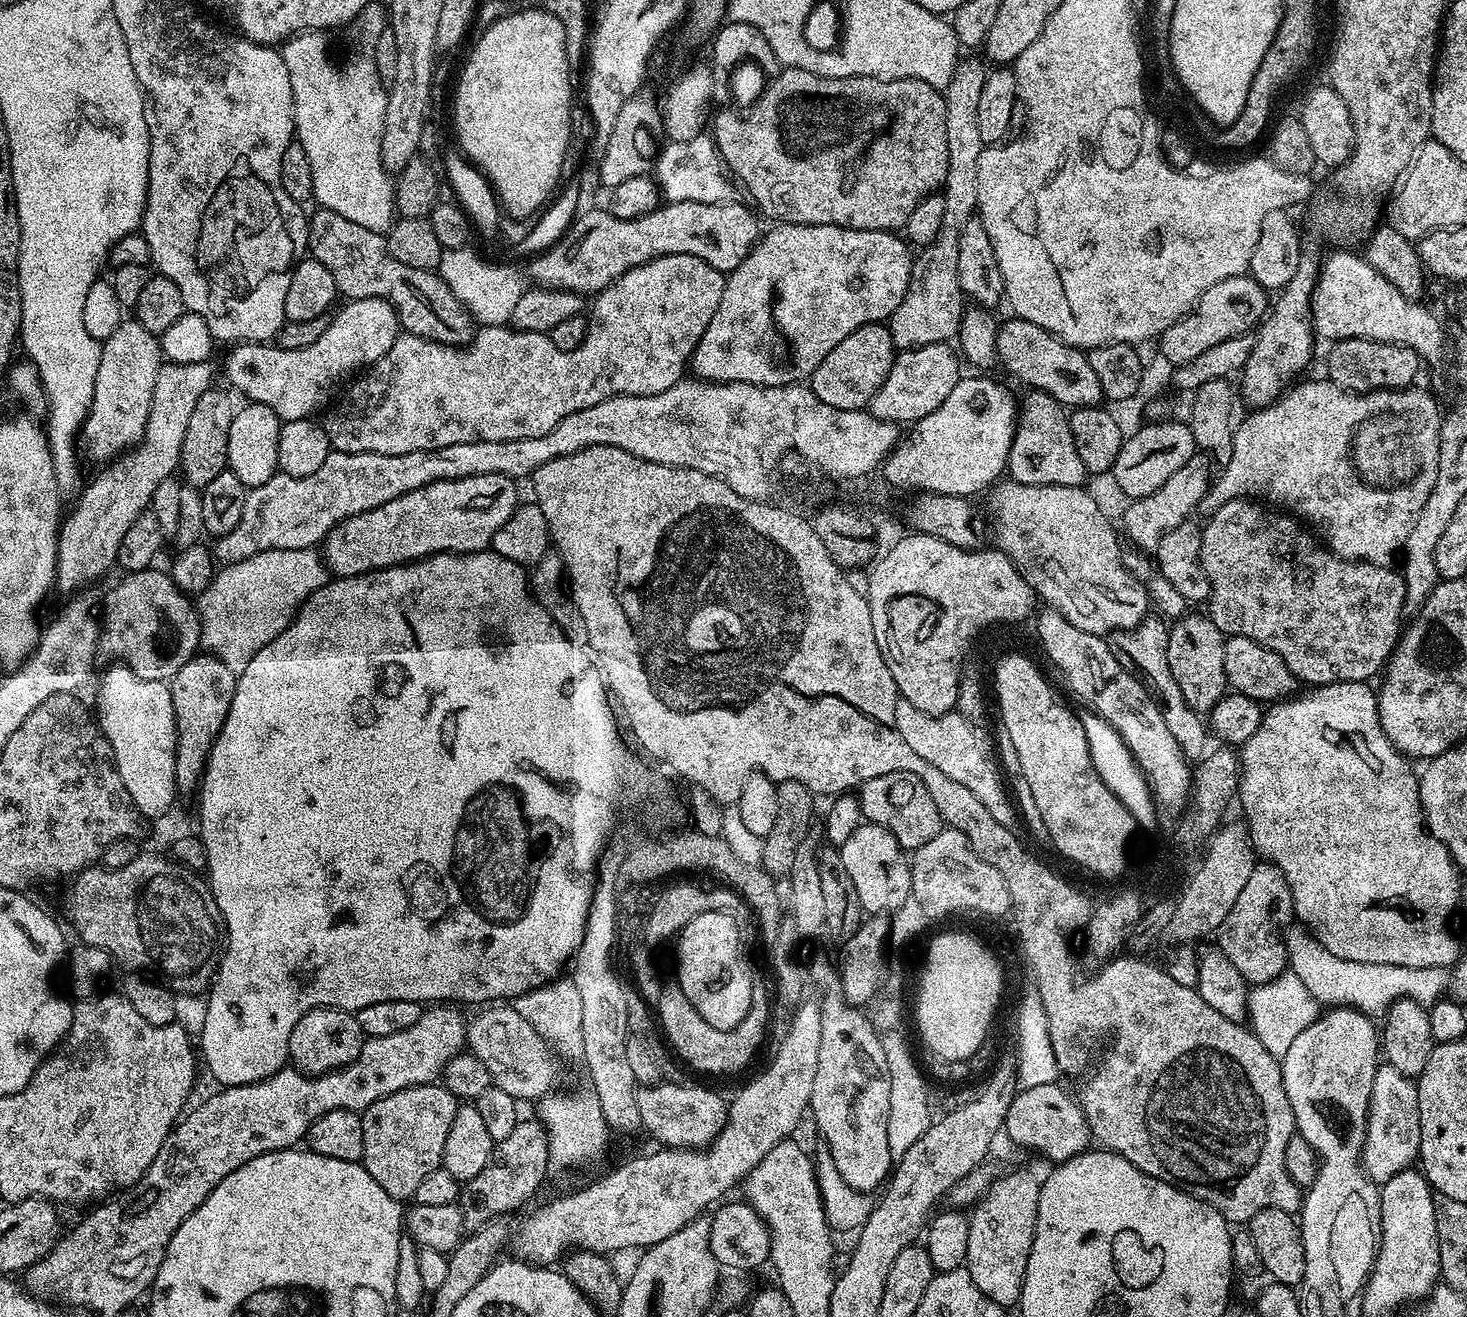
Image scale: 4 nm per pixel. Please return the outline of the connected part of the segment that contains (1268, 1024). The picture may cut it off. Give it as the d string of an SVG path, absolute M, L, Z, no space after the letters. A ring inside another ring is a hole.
M1291 970L1270 982L1255 985L1248 993L1247 1023L1258 1042L1262 1042L1262 1046L1266 1046L1266 1050L1277 1058L1284 1057L1294 1038L1298 1038L1298 1034L1302 1034L1302 1030L1320 1019L1321 1015L1321 1005L1309 994L1306 986L1302 986L1298 974Z

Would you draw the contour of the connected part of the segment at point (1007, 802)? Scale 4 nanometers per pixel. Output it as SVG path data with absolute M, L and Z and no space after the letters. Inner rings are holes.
M897 699L894 706L894 726L898 734L902 734L902 742L906 742L906 746L910 746L910 750L914 750L918 758L930 762L930 766L942 770L942 774L949 778L954 778L954 782L966 786L966 790L970 790L974 798L978 798L978 802L982 802L982 806L990 810L991 816L999 824L1015 825L1018 812L1006 791L1006 784L994 759L993 749L992 752L988 749L987 742L976 733L972 723L969 717L960 716L955 710L941 716L931 716L918 710L918 706L910 706L910 702L902 699Z

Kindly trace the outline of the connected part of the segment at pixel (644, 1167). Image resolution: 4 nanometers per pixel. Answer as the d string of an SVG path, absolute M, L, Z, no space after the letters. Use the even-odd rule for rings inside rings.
M801 1003L801 1008L793 1014L792 1021L788 1024L788 1033L784 1036L784 1045L769 1062L764 1076L750 1081L730 1100L728 1121L706 1150L661 1147L656 1150L660 1152L652 1152L649 1156L636 1156L633 1160L618 1165L613 1172L608 1172L601 1180L586 1185L581 1192L574 1192L570 1196L542 1205L537 1212L530 1213L517 1228L515 1225L510 1236L511 1255L518 1260L527 1260L529 1264L552 1266L573 1250L605 1254L624 1252L627 1248L643 1250L685 1228L691 1220L697 1219L703 1213L700 1212L703 1208L711 1209L717 1202L723 1201L727 1197L724 1195L739 1180L741 1183L754 1170L754 1166L758 1166L758 1162L762 1162L762 1158L766 1158L766 1154L774 1150L774 1146L793 1135L792 1131L799 1126L800 1119L803 1116L805 1119L809 1111L810 1094L814 1090L814 1074L818 1074L818 1050L822 1046L822 1014L819 1003L803 1004Z

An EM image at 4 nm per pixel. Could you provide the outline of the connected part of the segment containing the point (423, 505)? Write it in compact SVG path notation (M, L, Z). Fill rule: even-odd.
M502 474L471 476L461 480L439 480L433 484L422 486L418 490L410 490L410 494L402 494L374 510L366 510L362 514L346 518L338 526L331 528L322 541L322 559L327 571L336 578L357 576L363 572L377 572L380 568L389 568L395 564L411 564L413 560L425 560L427 556L433 556L439 552L483 552L491 545L494 534L498 534L498 530L502 530L502 526L506 526L506 518L510 518L510 514L514 514L514 510L521 503L522 497L520 497L519 490L516 489L516 484L517 481L513 477L503 476Z

